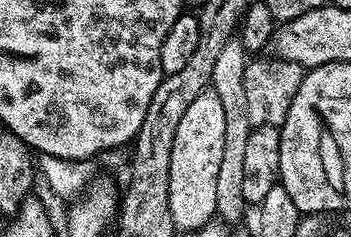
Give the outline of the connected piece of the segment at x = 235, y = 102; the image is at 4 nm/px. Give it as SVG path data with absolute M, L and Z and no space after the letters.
M232 38L228 45L224 45L220 58L216 60L216 66L212 68L210 78L224 108L224 154L220 160L220 174L216 176L216 205L218 215L227 220L238 219L248 210L244 197L244 145L248 145L252 128L248 121L248 104L244 98L244 69L247 62L248 52L242 48L241 39Z

